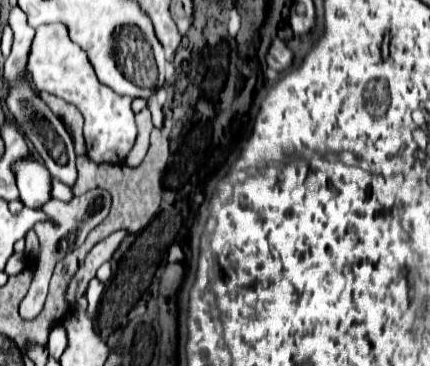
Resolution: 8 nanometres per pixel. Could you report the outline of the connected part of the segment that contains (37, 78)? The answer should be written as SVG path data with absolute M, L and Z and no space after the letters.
M50 23L36 29L26 71L36 91L48 91L80 109L84 117L84 139L88 145L88 157L92 161L116 165L124 161L136 139L136 123L130 109L132 97L122 97L98 81L94 67L86 59L86 53L78 45L72 45L62 23Z

